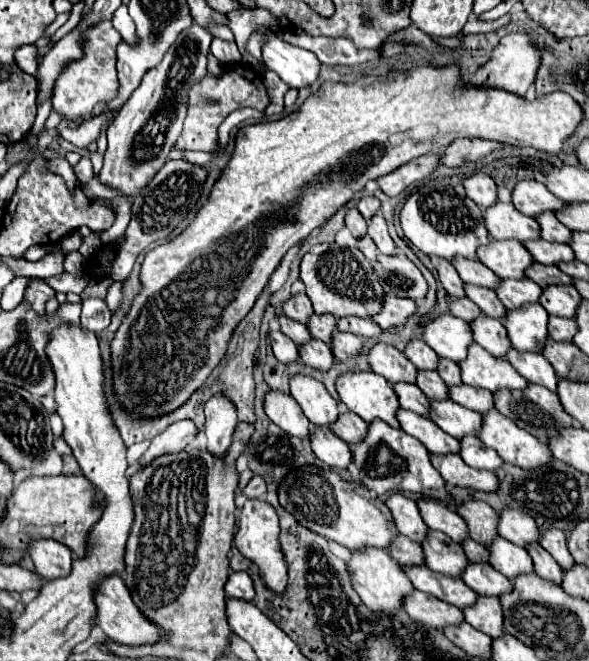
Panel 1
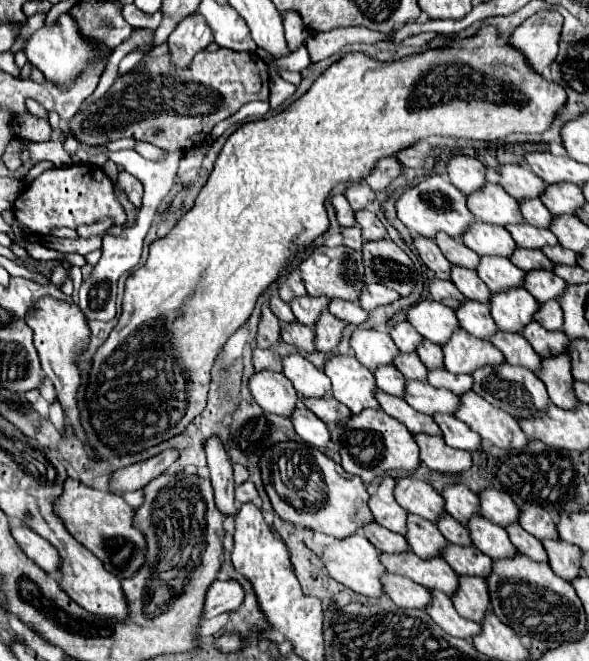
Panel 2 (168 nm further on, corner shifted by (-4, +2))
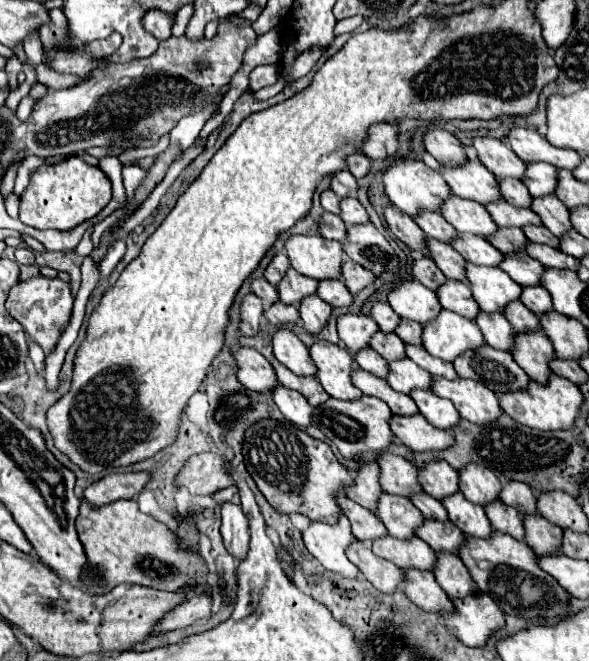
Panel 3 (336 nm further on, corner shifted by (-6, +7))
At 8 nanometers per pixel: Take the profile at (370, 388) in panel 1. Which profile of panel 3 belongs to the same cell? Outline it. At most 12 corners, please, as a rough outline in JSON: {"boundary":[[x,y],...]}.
{"boundary":[[318,340],[310,356],[332,398],[358,400],[354,354]]}

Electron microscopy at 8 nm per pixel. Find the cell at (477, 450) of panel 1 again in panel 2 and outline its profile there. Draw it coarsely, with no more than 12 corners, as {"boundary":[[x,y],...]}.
{"boundary":[[434,413],[446,445],[480,449],[478,433],[448,413]]}

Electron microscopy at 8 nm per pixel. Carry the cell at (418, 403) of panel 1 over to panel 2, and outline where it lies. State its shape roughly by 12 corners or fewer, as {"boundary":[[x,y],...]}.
{"boundary":[[394,365],[374,371],[378,389],[402,397],[404,377]]}

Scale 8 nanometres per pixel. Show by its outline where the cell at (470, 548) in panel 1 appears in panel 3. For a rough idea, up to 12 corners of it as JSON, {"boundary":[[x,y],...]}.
{"boundary":[[422,492],[412,502],[430,520],[448,520],[440,500]]}

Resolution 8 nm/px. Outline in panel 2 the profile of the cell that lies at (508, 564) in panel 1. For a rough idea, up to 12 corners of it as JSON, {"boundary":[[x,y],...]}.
{"boundary":[[470,517],[472,545],[490,559],[516,553],[504,527]]}

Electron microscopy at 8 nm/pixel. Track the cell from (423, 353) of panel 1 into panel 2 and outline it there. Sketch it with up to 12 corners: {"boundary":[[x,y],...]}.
{"boundary":[[408,321],[390,329],[390,337],[400,351],[414,351],[422,335]]}

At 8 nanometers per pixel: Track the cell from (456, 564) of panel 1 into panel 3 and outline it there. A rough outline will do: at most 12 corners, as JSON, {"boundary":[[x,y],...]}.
{"boundary":[[382,494],[376,516],[394,538],[410,540],[424,522],[404,496]]}

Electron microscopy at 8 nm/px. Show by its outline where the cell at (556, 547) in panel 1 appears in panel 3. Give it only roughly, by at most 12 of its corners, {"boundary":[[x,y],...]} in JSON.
{"boundary":[[506,482],[500,500],[526,514],[538,514],[528,484]]}

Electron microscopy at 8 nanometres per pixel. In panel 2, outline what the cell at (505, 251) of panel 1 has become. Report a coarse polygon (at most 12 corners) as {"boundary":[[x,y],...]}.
{"boundary":[[474,219],[462,243],[478,255],[510,257],[514,239],[492,223]]}

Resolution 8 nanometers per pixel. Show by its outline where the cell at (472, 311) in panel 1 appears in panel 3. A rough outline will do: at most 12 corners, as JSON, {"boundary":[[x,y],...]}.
{"boundary":[[430,258],[414,260],[418,282],[434,292],[446,280]]}

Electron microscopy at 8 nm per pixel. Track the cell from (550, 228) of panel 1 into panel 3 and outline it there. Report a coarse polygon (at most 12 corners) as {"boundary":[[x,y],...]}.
{"boundary":[[498,178],[506,202],[530,208],[532,196],[522,180]]}

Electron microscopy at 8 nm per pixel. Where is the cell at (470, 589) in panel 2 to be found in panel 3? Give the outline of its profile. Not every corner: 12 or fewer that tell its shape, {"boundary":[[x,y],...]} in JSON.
{"boundary":[[438,554],[434,576],[450,598],[476,592],[458,556]]}

